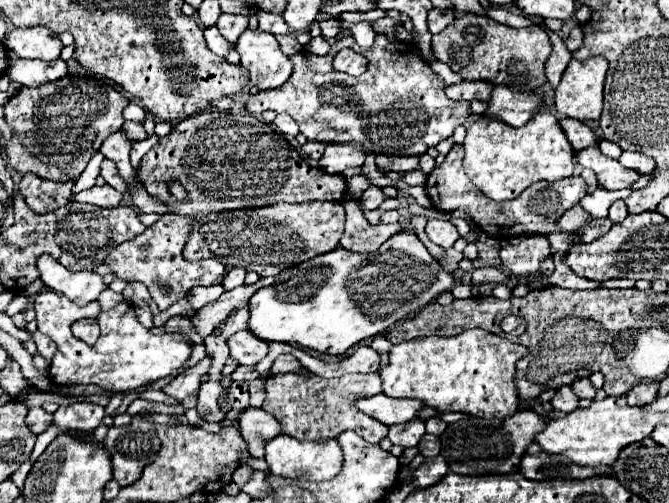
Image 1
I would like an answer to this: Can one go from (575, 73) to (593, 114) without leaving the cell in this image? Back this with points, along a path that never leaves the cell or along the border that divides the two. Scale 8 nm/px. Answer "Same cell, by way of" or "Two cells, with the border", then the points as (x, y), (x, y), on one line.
Same cell, by way of (588, 95)

